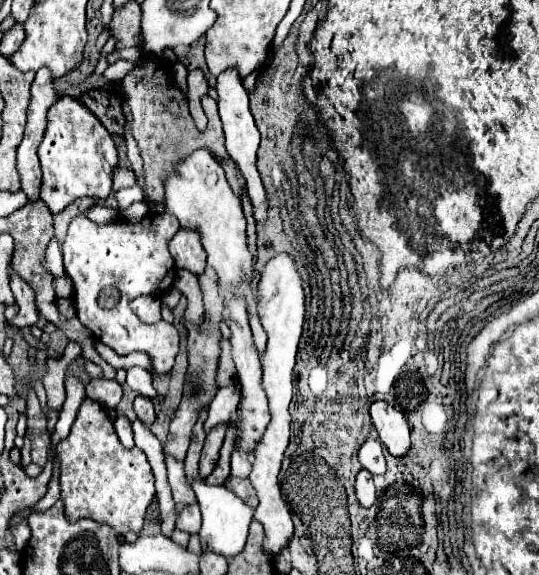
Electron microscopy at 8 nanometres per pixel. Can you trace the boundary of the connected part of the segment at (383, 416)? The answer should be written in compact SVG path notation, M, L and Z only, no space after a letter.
M373 402L369 412L373 418L373 426L377 428L381 442L385 444L389 454L403 458L411 448L409 424L407 424L405 414L395 410L387 402Z

